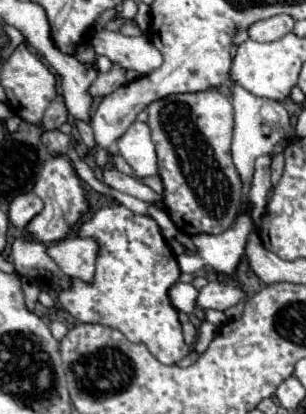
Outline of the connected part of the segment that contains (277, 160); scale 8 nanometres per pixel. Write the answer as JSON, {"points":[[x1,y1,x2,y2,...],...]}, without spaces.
{"points":[[282,153,272,155,272,165,270,165,270,169,272,169,272,183,276,185,276,183,280,181,282,169,284,169,284,155,282,155]]}

